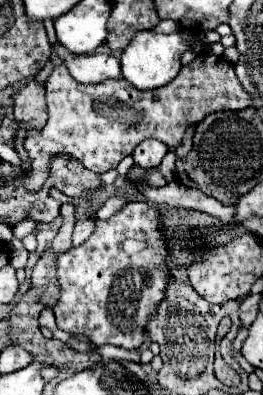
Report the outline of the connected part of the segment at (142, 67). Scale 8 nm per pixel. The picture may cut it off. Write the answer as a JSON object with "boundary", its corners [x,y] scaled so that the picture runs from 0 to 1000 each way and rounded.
{"boundary":[[[536,76],[506,91],[498,111],[468,127],[468,142],[460,142],[468,197],[529,228],[582,228],[582,223],[605,223],[620,213],[643,213],[688,177],[681,147],[703,127],[711,127],[711,111],[703,111],[688,81],[589,86],[567,76]]]}

